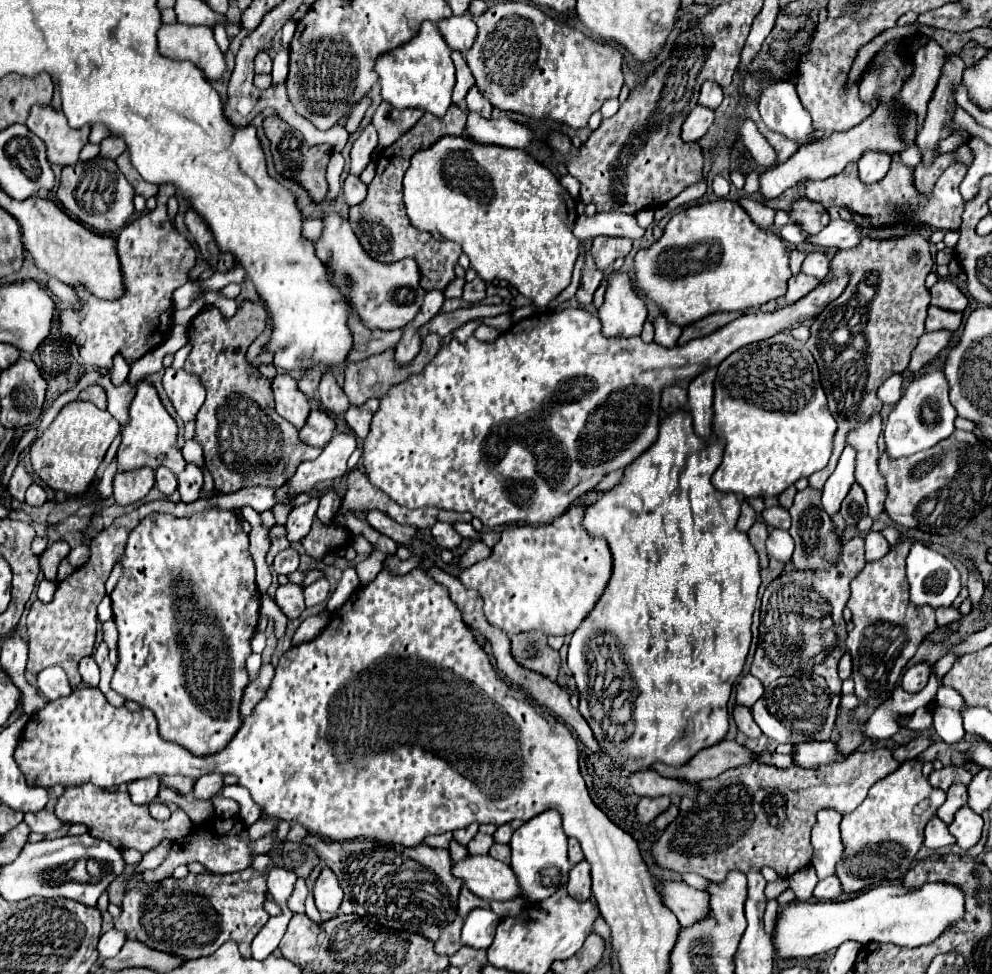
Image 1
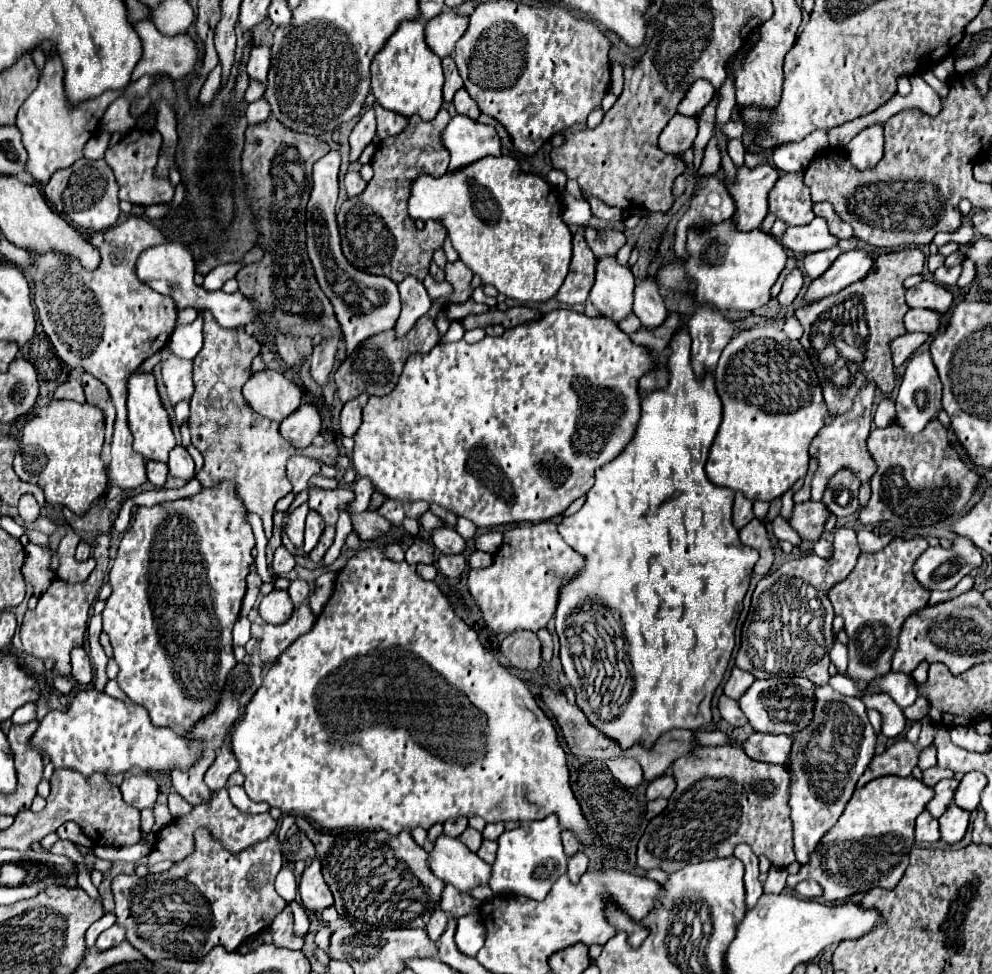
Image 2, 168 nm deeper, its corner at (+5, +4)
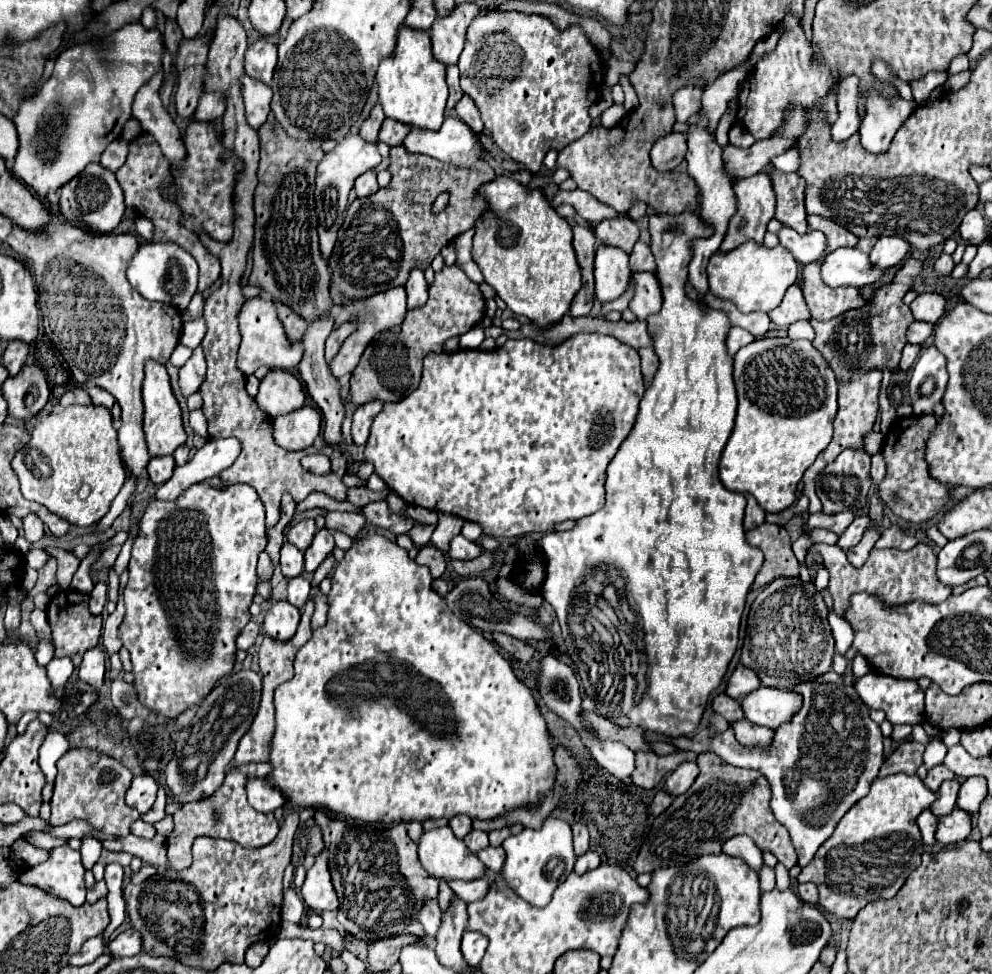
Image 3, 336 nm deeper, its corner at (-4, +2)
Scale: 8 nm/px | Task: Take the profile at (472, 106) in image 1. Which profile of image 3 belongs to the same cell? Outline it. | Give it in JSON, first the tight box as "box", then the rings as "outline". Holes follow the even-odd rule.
{"box":[454,96,482,134],"outline":[[[462,96],[462,98],[458,100],[458,104],[456,104],[454,110],[456,110],[458,118],[460,118],[462,122],[466,122],[474,134],[480,134],[480,132],[482,132],[482,120],[480,120],[478,108],[474,106],[474,102],[472,102],[470,98]]]}

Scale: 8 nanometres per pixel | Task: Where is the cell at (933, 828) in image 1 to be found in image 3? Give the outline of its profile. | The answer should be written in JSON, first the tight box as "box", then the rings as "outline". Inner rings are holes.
{"box":[916,810,938,846],"outline":[[[924,810],[924,812],[918,816],[916,824],[918,824],[920,832],[922,832],[922,840],[924,840],[924,844],[926,844],[926,846],[934,846],[934,844],[936,844],[934,834],[936,834],[938,818],[936,818],[930,810]]]}

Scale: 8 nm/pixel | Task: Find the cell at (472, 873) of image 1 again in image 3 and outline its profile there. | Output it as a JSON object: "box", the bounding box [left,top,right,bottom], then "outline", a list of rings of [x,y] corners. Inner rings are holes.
{"box":[418,826,484,880],"outline":[[[450,826],[446,828],[434,828],[434,830],[426,830],[420,836],[418,842],[418,856],[420,862],[424,866],[424,870],[428,874],[432,874],[434,878],[448,878],[448,880],[476,880],[484,876],[484,866],[482,862],[476,858],[474,852],[470,852],[466,848],[466,844],[462,840],[458,840],[454,836],[454,832],[450,830]]]}

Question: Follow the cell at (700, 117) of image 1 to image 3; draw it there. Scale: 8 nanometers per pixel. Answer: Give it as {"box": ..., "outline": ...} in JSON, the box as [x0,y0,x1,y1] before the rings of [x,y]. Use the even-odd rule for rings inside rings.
{"box":[650,134,686,172],"outline":[[[666,134],[658,138],[658,142],[650,150],[652,166],[658,172],[674,170],[686,154],[686,136],[684,134]]]}

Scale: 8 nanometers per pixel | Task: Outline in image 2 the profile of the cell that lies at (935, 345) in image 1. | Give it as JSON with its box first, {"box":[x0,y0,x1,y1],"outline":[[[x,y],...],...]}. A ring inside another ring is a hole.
{"box":[891,332,929,366],"outline":[[[907,332],[891,342],[891,352],[893,352],[893,362],[895,366],[901,366],[925,340],[929,334],[925,332]]]}

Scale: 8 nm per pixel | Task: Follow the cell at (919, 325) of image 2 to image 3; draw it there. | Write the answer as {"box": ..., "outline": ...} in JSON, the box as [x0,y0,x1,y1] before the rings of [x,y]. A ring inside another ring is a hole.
{"box":[906,322,934,346],"outline":[[[912,322],[908,332],[906,332],[906,340],[910,344],[920,344],[922,346],[928,340],[928,336],[932,334],[932,328],[934,326],[928,324],[928,322]]]}

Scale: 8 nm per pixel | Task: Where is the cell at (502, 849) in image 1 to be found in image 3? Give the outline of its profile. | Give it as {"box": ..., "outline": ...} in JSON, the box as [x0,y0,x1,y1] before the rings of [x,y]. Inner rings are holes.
{"box":[476,846,504,872],"outline":[[[488,846],[488,848],[480,850],[476,856],[480,858],[480,862],[482,862],[486,868],[490,868],[490,870],[494,870],[494,872],[498,872],[498,870],[502,868],[502,864],[504,864],[504,848],[502,848],[502,846],[498,846],[498,848]]]}

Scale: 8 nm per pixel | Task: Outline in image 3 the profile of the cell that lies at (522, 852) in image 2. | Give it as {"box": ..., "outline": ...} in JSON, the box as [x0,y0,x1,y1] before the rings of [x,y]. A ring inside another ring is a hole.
{"box":[502,816,576,906],"outline":[[[548,816],[542,822],[540,830],[524,828],[520,834],[508,836],[502,848],[506,850],[506,862],[502,874],[508,886],[532,906],[546,906],[556,886],[572,872],[572,866],[576,862],[576,854],[572,850],[570,824],[554,816]]]}

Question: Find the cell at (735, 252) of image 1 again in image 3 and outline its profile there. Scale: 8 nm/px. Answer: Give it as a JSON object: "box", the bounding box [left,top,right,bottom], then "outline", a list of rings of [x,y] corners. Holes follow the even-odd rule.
{"box":[708,242,798,312],"outline":[[[746,242],[746,246],[738,246],[738,250],[732,250],[730,254],[714,254],[708,262],[708,280],[710,280],[710,292],[724,300],[734,300],[740,312],[770,312],[774,310],[786,290],[796,282],[798,278],[798,264],[794,262],[792,254],[782,248],[766,248],[766,246],[754,246],[754,242]]]}

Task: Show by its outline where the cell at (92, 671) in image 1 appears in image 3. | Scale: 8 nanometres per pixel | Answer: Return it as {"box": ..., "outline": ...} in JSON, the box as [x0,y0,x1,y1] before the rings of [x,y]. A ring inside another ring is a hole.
{"box":[80,646,106,688],"outline":[[[100,646],[96,648],[90,648],[86,654],[84,654],[84,660],[80,664],[80,680],[88,682],[90,686],[94,688],[100,688],[102,682],[104,682],[104,664],[106,664],[106,654]]]}

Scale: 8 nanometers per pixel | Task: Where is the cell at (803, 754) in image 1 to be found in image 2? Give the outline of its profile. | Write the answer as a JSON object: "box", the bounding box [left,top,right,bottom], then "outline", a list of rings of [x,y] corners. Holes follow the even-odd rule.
{"box":[743,734,793,764],"outline":[[[751,734],[747,742],[743,742],[745,754],[759,762],[771,764],[787,764],[791,756],[793,736],[785,734]]]}

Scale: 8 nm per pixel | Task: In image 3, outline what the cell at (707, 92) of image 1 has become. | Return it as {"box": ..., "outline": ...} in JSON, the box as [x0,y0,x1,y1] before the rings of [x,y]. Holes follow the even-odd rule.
{"box":[672,86,702,122],"outline":[[[684,86],[672,96],[674,104],[674,114],[678,122],[686,122],[692,114],[700,110],[700,98],[702,98],[702,88],[696,86]]]}

